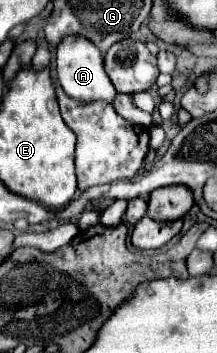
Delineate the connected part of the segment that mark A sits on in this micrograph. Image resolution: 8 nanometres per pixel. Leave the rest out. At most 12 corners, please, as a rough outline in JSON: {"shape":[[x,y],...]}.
{"shape":[[82,35],[56,47],[56,75],[78,101],[112,101],[100,49]]}

